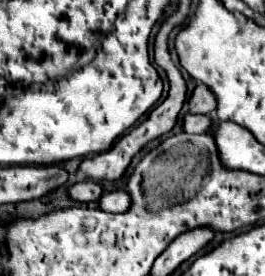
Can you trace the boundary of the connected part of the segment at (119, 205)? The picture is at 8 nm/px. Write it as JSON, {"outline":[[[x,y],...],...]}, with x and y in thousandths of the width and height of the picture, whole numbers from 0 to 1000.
{"outline":[[[426,688],[426,696],[396,696],[374,717],[374,761],[396,768],[464,768],[487,746],[487,703],[472,688]]]}

